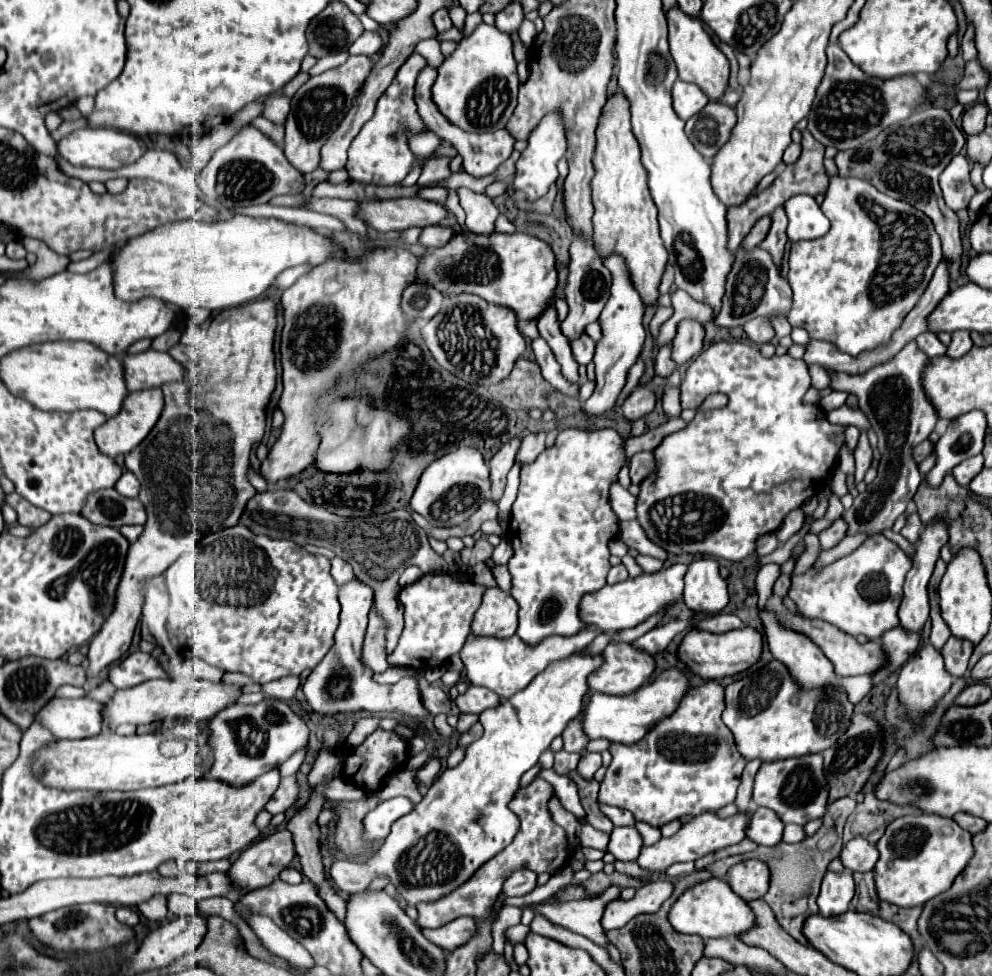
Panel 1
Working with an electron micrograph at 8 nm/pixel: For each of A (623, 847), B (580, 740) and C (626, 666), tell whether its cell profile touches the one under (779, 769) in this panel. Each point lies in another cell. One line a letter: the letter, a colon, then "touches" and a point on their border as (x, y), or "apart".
A: apart
B: apart
C: apart

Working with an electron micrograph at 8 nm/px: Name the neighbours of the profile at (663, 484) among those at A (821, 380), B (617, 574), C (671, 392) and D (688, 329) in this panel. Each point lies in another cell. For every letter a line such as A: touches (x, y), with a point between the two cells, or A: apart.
A: touches (809, 375)
B: apart
C: touches (679, 398)
D: touches (693, 358)

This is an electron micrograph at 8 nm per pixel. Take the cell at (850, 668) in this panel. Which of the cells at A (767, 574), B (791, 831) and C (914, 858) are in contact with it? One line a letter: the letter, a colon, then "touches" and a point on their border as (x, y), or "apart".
A: touches (771, 591)
B: apart
C: apart

